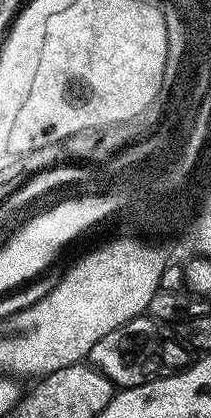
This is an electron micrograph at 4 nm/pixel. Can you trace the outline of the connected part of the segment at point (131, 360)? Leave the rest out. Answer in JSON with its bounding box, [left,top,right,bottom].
[87,316,189,389]

